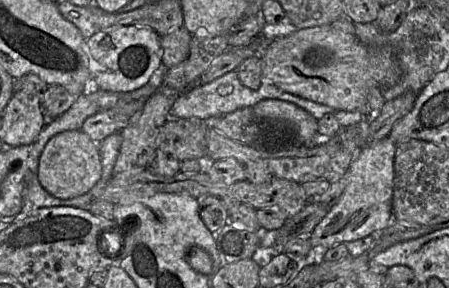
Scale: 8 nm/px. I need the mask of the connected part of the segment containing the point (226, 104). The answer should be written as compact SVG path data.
M230 71L210 83L198 85L181 93L175 99L170 109L169 117L170 119L199 118L206 120L210 117L221 116L233 112L239 108L253 108L257 103L265 99L279 99L291 102L308 111L316 118L316 120L319 120L325 114L331 114L336 111L330 106L285 92L270 82L263 82L256 90L250 89L240 82L236 71Z

